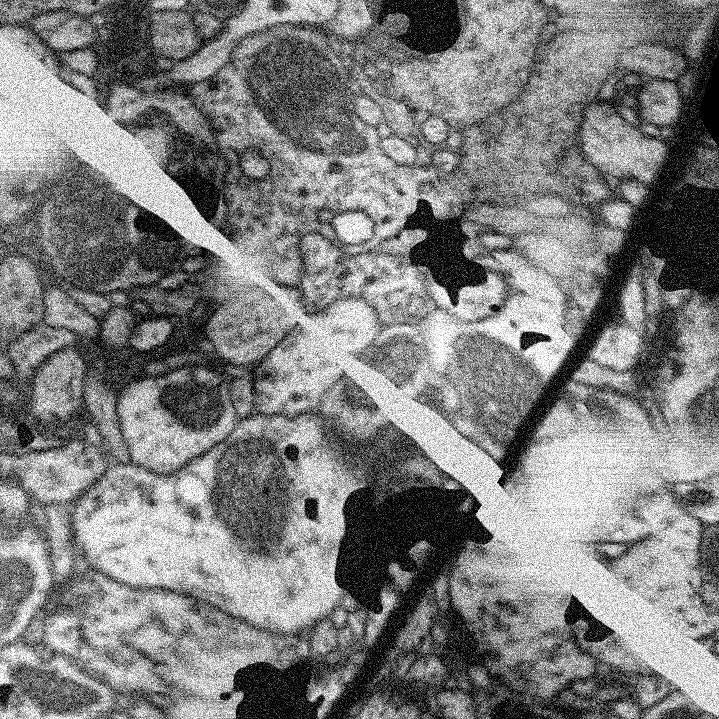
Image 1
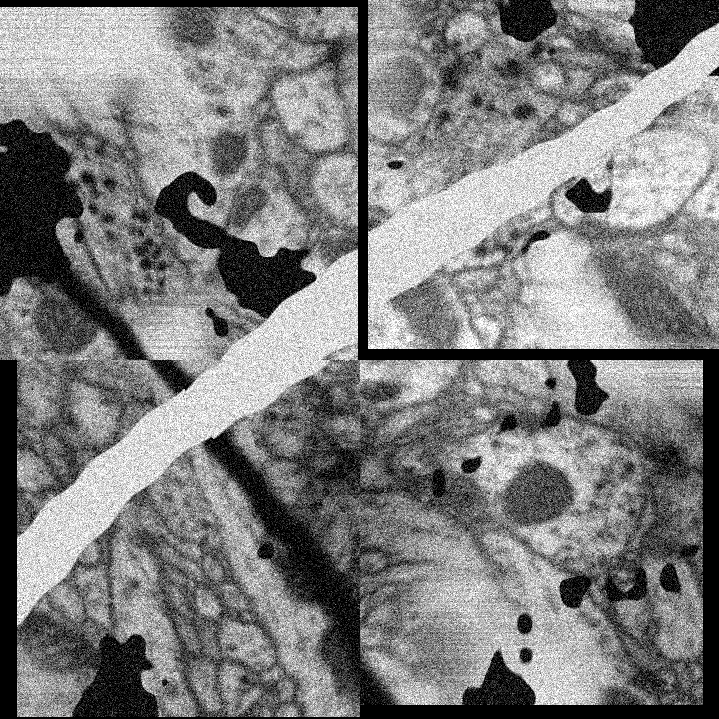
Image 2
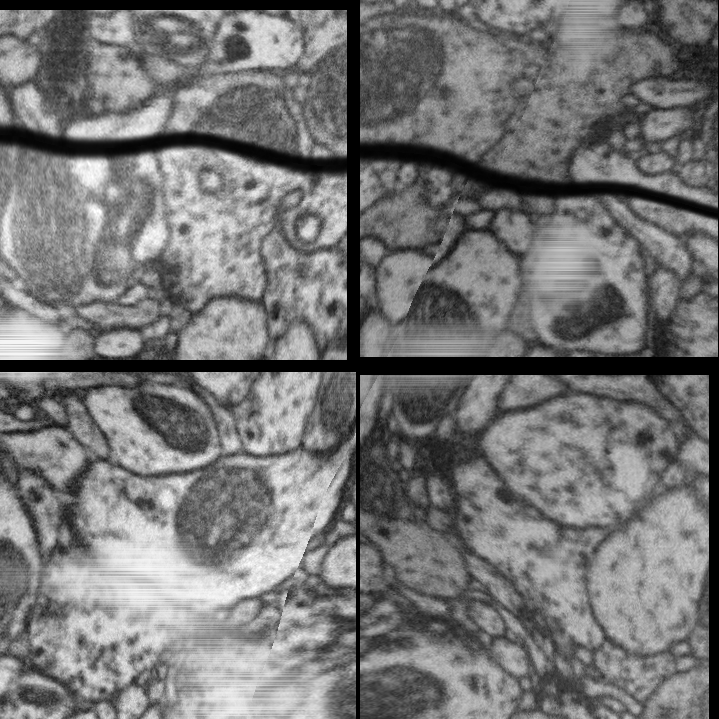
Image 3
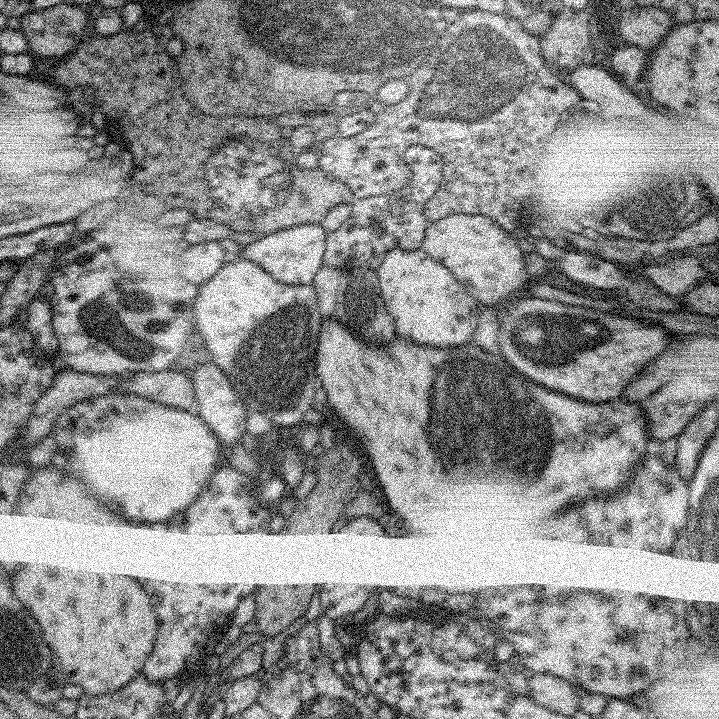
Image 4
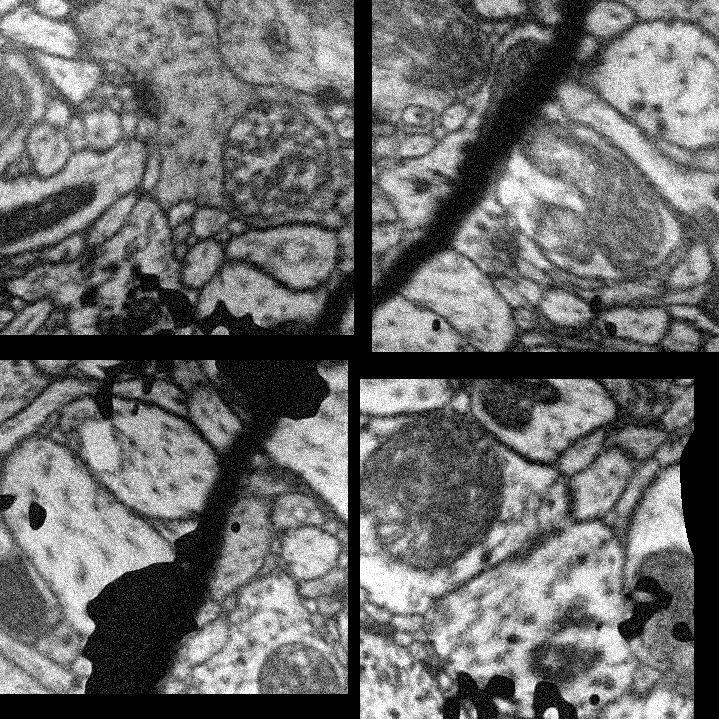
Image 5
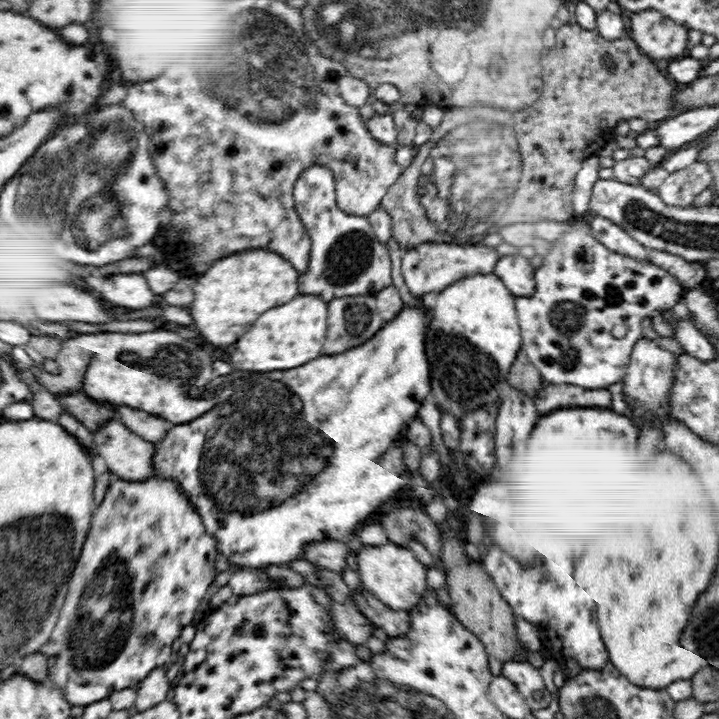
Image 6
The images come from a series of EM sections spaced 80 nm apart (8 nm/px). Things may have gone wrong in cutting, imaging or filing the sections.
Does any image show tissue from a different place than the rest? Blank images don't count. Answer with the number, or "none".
2

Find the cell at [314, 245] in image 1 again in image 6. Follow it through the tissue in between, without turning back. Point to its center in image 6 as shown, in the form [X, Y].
[345, 259]

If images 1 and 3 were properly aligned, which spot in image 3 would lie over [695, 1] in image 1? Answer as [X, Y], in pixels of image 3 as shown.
[698, 31]

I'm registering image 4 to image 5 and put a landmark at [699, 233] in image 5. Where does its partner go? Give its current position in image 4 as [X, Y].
[715, 191]

